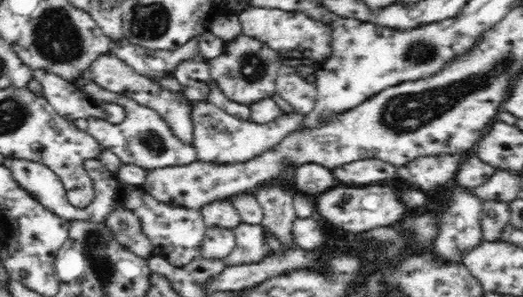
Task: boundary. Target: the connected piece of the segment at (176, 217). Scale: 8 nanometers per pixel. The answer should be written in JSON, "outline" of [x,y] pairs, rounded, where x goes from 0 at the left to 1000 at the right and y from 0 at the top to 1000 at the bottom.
{"outline":[[[226,613],[220,663],[218,704],[226,704],[226,697],[249,704],[266,737],[272,781],[291,815],[291,852],[310,862],[333,899],[348,899],[384,859],[384,825],[392,811],[394,774],[384,707],[302,680],[300,667],[279,650],[270,626],[245,623],[243,616]]]}

